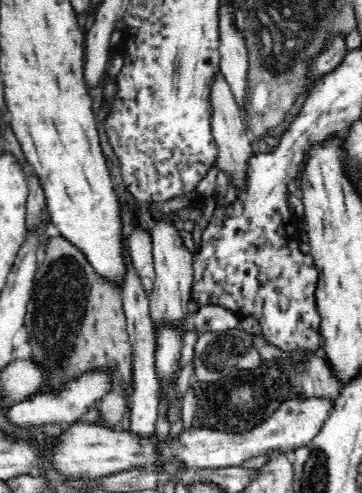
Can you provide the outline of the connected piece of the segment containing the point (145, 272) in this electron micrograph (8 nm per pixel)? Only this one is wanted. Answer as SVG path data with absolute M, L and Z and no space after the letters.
M137 223L129 237L129 254L142 281L145 293L149 296L155 283L154 263L151 253L151 238Z

